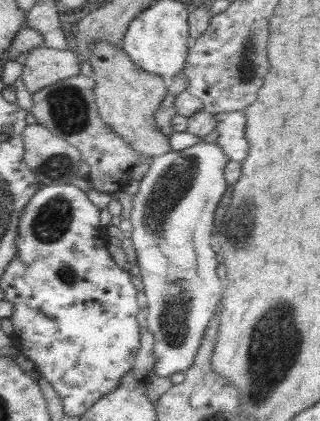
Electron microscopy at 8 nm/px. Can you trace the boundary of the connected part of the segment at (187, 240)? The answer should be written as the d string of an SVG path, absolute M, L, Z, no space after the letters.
M203 140L181 151L169 151L154 157L150 169L139 182L137 194L132 197L133 208L129 215L137 264L140 267L142 291L147 297L147 329L154 337L155 364L153 373L159 377L171 377L186 372L203 343L202 337L209 327L224 293L224 281L217 276L217 246L213 242L213 219L217 203L227 191L224 178L225 164L231 159L221 150L219 143Z

